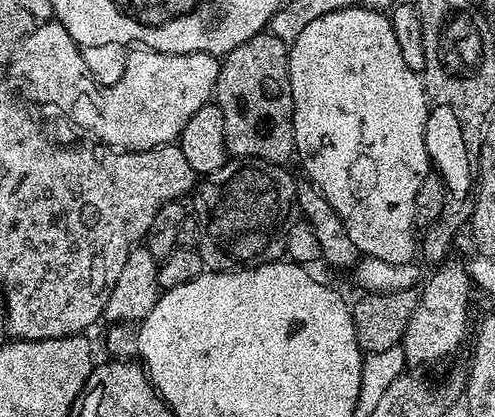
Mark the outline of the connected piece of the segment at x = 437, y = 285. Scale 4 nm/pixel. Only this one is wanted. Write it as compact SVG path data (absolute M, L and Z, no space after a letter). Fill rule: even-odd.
M443 263L433 271L436 273L432 276L427 275L421 285L416 314L412 314L408 330L404 330L404 338L400 345L406 355L407 365L434 364L437 360L452 355L466 336L466 327L470 324L472 283L461 263L450 263Z

